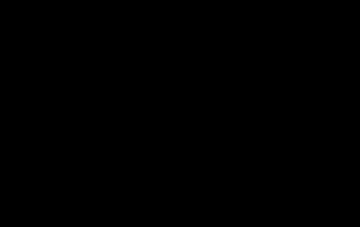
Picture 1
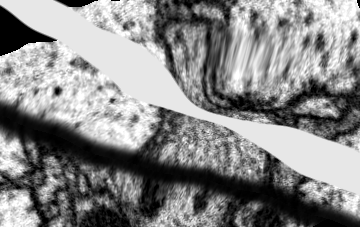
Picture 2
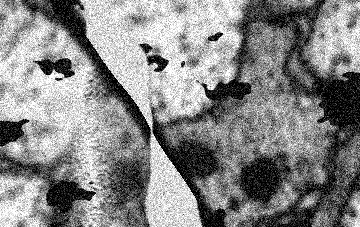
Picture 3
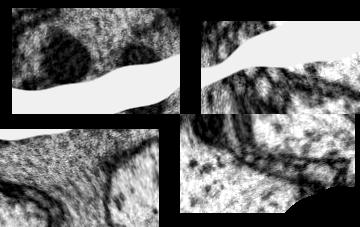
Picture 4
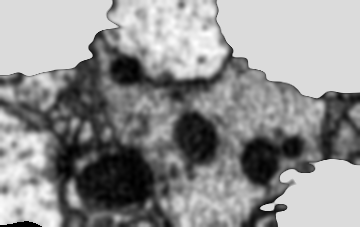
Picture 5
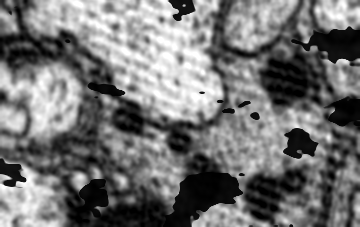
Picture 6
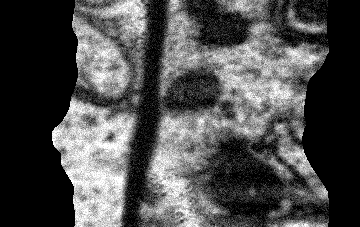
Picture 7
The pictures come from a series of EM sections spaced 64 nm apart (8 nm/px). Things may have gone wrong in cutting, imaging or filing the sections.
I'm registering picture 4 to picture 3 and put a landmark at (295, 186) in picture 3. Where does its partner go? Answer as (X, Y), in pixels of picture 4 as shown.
(26, 69)

